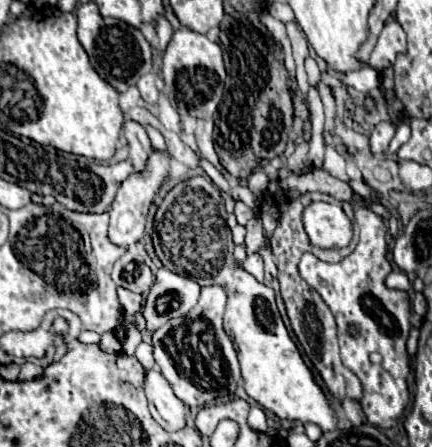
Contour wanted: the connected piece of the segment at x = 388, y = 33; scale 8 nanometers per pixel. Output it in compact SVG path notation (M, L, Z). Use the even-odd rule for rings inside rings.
M388 20L380 33L378 42L370 55L368 64L382 72L396 62L396 54L406 52L406 34L396 20Z

